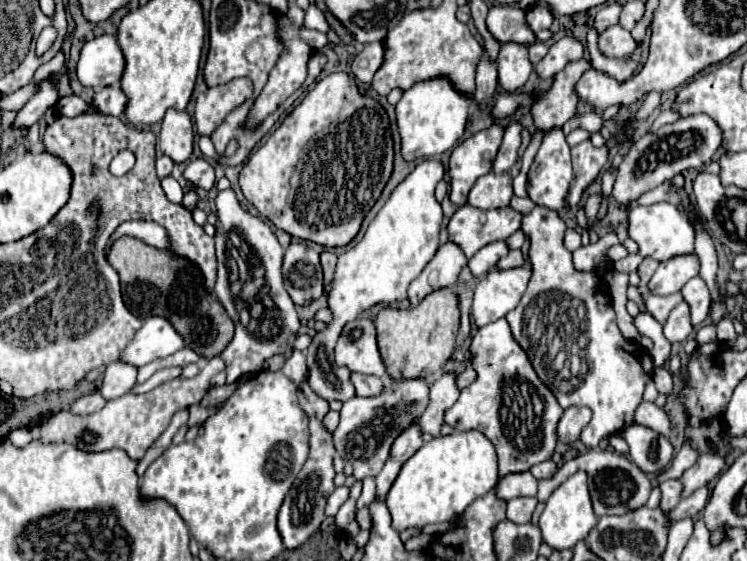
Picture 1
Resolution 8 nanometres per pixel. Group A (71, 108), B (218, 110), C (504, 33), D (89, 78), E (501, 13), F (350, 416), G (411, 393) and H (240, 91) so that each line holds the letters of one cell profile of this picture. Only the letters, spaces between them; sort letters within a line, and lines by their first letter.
A
B H
C E
D
F G

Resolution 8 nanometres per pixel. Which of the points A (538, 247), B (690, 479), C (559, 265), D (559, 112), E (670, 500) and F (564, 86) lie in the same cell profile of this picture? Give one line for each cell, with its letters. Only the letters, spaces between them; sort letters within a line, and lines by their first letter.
A C
B
D F
E

